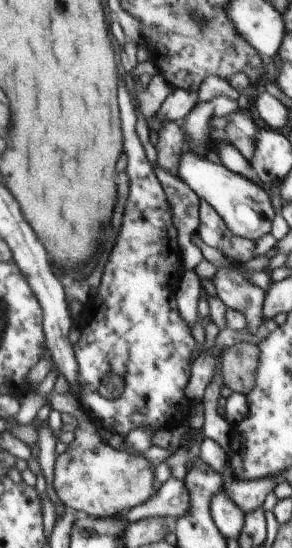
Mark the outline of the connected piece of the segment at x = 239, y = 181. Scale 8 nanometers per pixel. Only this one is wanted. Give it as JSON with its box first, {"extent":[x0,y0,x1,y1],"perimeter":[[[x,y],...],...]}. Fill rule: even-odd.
{"extent":[178,148,274,241],"perimeter":[[[184,148],[178,160],[178,179],[198,196],[198,200],[204,200],[221,217],[222,222],[232,235],[255,241],[270,232],[270,222],[274,218],[268,191],[250,180],[244,180],[242,176],[230,172],[222,164],[214,162],[208,157],[198,156],[196,152],[190,152]]]}

